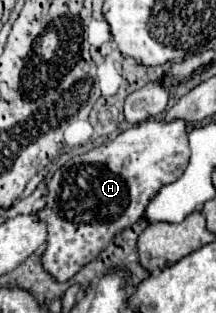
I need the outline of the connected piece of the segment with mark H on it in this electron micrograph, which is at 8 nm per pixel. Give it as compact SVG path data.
M145 120L121 132L115 140L101 144L81 156L69 158L47 180L45 208L37 218L47 224L47 242L41 264L57 282L67 282L83 266L93 262L101 250L127 226L137 222L161 186L185 172L189 142L185 122Z

